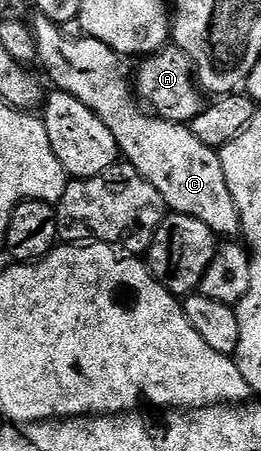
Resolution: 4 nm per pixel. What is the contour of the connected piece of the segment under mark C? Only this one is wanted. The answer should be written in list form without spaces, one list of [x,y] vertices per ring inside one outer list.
[[[41,17],[35,20],[32,26],[38,46],[37,62],[42,63],[43,69],[46,70],[45,78],[50,78],[57,90],[68,93],[76,97],[76,101],[88,105],[88,109],[92,109],[92,113],[96,113],[96,117],[100,117],[100,121],[104,121],[104,125],[112,129],[112,137],[116,137],[121,158],[133,165],[140,177],[144,177],[144,181],[149,181],[155,187],[156,193],[164,197],[167,208],[176,215],[196,217],[196,221],[202,221],[220,237],[241,236],[240,213],[236,209],[236,201],[232,201],[232,193],[228,193],[223,156],[215,148],[198,140],[196,133],[192,133],[187,124],[160,119],[144,109],[131,76],[129,79],[122,68],[123,60],[108,45],[104,45],[104,41],[96,41],[89,37],[73,39],[70,35],[62,35],[63,28],[59,24]]]

